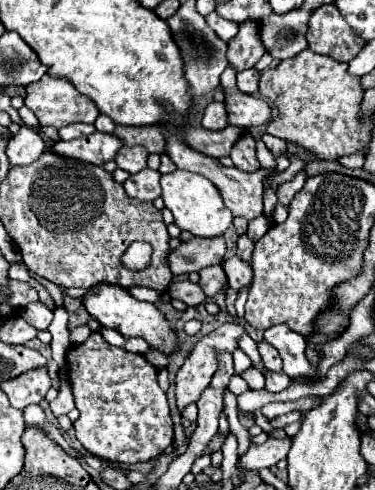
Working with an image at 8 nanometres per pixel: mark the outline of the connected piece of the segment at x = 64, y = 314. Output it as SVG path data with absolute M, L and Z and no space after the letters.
M55 308L55 318L53 318L48 331L52 335L50 343L52 359L59 367L65 364L65 356L70 347L68 329L68 312L65 308Z

